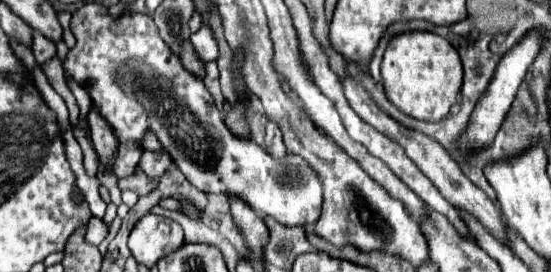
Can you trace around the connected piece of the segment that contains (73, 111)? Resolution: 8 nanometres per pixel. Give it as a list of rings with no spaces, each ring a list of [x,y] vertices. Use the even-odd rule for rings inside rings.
[[[56,57],[56,59],[48,61],[46,65],[42,65],[42,69],[44,69],[44,75],[48,77],[50,85],[52,85],[52,87],[62,95],[62,99],[66,101],[68,111],[70,111],[70,123],[72,123],[72,127],[76,127],[76,125],[78,125],[80,109],[78,109],[78,103],[76,103],[74,95],[72,95],[72,93],[70,93],[70,89],[66,87],[66,81],[64,81],[64,67],[62,67],[60,59]]]

